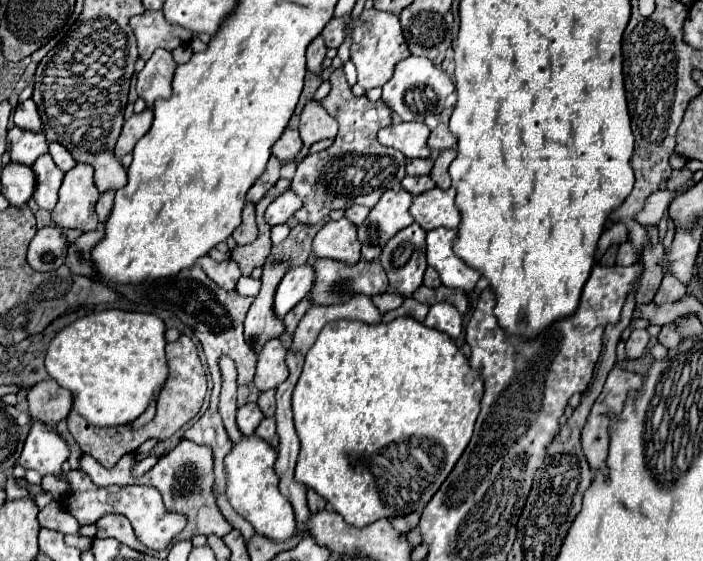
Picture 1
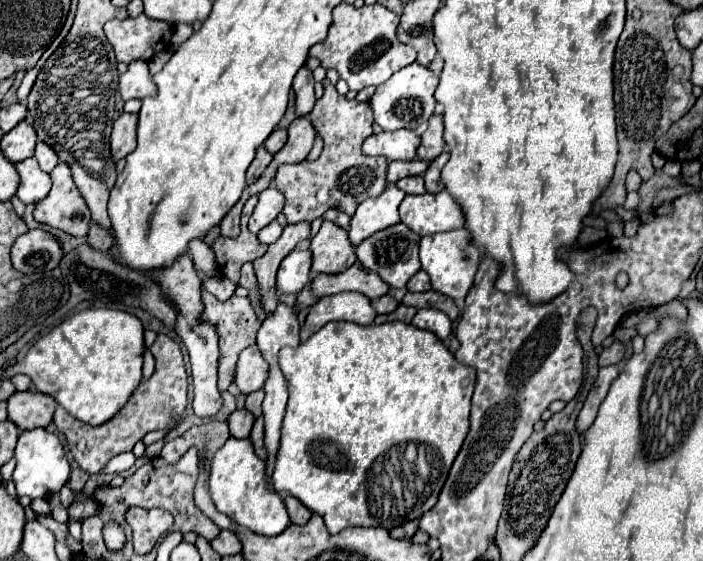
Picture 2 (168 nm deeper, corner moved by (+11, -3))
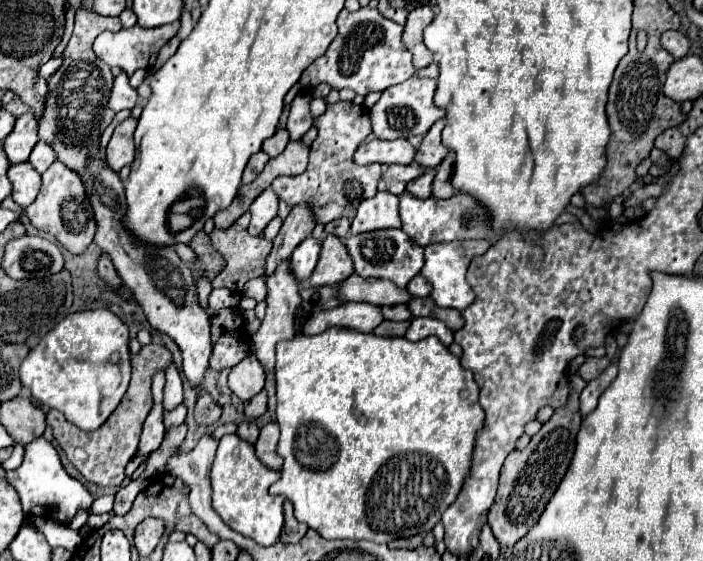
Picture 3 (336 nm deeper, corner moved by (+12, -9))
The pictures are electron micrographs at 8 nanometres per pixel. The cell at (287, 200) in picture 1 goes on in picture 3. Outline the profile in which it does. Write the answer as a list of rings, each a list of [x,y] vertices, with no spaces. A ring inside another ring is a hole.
[[[266,188],[250,206],[250,226],[248,226],[248,234],[250,236],[260,236],[262,230],[268,226],[268,222],[272,218],[276,218],[278,214],[278,198],[274,194],[274,190]]]

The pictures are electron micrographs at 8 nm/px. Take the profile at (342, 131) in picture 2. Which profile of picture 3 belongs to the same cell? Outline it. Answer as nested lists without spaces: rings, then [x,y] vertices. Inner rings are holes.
[[[336,102],[326,104],[326,112],[314,118],[318,128],[318,138],[310,148],[310,164],[300,176],[280,176],[272,182],[272,190],[288,206],[308,204],[316,224],[326,224],[336,218],[354,218],[362,200],[372,198],[378,192],[378,180],[382,176],[380,164],[358,166],[354,162],[354,152],[360,142],[372,132],[372,120],[364,106],[354,102]]]

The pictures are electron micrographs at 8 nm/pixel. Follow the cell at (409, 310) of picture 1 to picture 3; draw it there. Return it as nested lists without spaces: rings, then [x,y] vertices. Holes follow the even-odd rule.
[[[384,320],[382,324],[378,324],[374,328],[374,334],[378,334],[378,336],[404,336],[404,332],[408,330],[408,326],[410,326],[410,320],[404,320],[404,322]]]

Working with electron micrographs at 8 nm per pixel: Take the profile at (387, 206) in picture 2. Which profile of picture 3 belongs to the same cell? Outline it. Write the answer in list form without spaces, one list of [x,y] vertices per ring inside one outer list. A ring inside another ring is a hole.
[[[378,192],[374,198],[364,200],[358,206],[358,212],[352,220],[350,234],[362,234],[372,230],[384,230],[384,228],[401,228],[399,217],[400,196]]]

